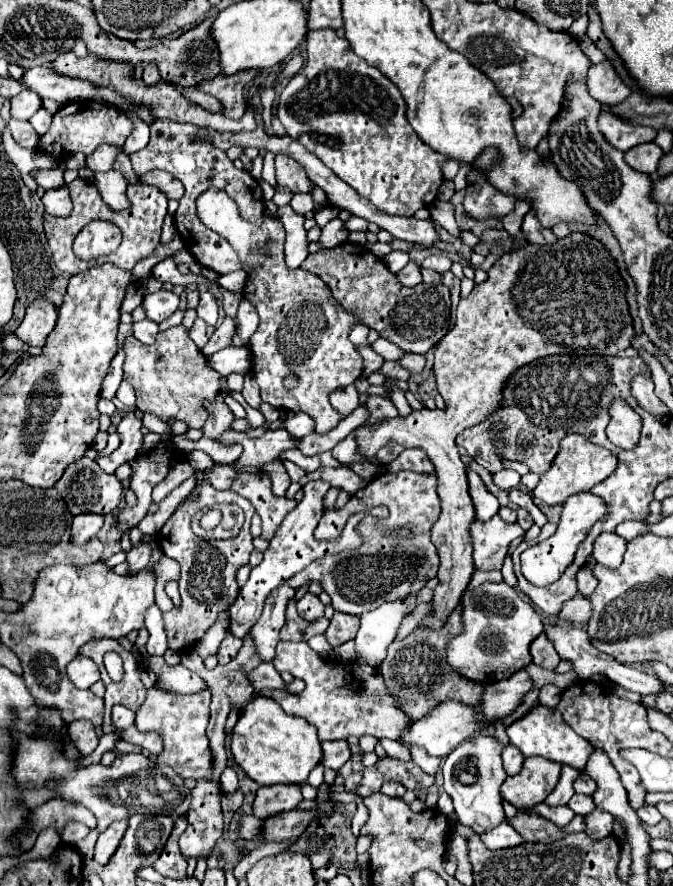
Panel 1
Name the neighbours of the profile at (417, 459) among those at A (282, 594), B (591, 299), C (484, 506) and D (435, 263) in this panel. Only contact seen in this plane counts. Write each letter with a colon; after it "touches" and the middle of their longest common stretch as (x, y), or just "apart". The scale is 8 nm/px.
A: touches (408, 469)
B: touches (425, 453)
C: apart
D: apart

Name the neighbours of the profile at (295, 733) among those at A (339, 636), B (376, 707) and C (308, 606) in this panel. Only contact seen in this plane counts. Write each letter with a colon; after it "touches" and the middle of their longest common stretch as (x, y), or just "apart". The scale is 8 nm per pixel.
A: apart
B: touches (296, 715)
C: apart

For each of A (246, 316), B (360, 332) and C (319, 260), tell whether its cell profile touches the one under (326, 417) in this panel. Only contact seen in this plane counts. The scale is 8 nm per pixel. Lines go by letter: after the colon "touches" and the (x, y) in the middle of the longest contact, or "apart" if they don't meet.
A: touches (257, 313)
B: touches (348, 336)
C: touches (332, 293)

